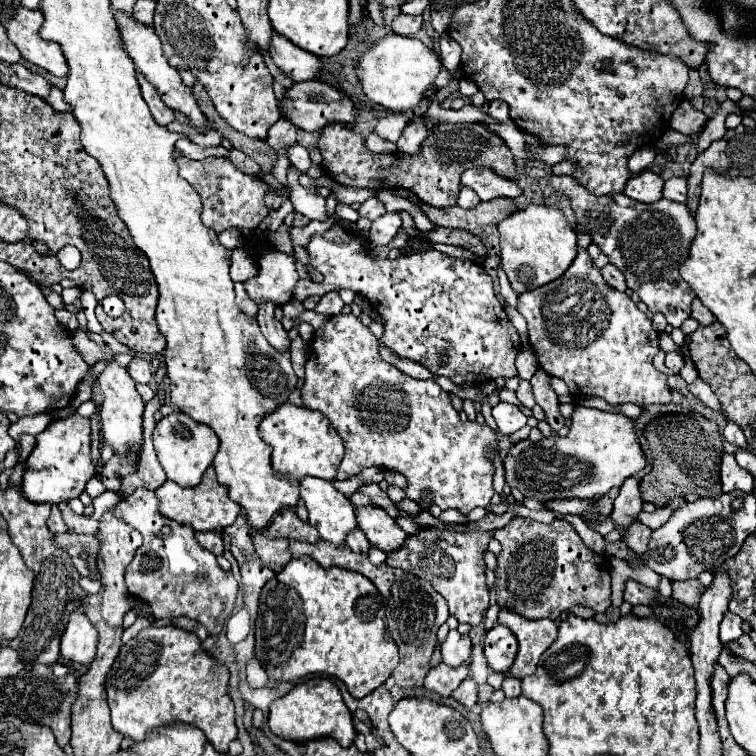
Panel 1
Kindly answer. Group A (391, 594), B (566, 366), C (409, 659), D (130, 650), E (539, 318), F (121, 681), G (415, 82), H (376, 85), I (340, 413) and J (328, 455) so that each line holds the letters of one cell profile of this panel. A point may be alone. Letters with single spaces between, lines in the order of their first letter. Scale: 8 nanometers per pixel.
A C
B E
D F
G H
I
J

